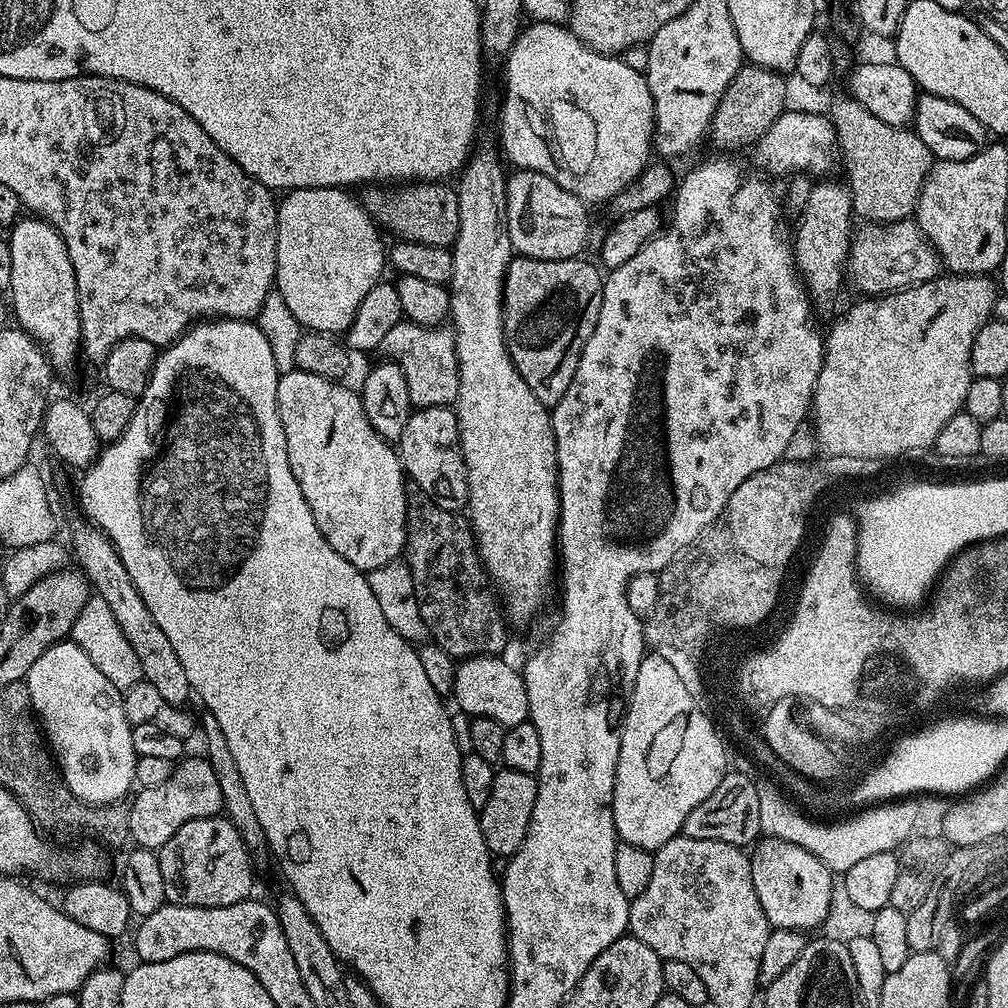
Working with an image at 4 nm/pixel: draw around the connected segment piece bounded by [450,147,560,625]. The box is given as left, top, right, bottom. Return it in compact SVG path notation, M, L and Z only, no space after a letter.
M479 148L469 155L458 176L460 229L450 249L454 262L454 274L450 281L450 327L456 334L460 367L460 385L454 411L458 418L460 449L468 475L466 516L471 523L476 546L480 549L484 571L502 597L507 619L515 625L526 623L539 610L548 591L554 588L554 573L558 568L560 469L556 467L556 439L549 405L543 404L534 390L526 386L504 340L504 275L514 255L504 197L508 193L508 181L497 149Z

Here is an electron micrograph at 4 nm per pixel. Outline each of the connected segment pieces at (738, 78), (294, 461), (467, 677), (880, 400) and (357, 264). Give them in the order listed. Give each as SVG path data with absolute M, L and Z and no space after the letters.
M753 64L741 65L741 68L728 83L722 98L712 115L710 138L720 147L730 152L742 146L755 145L772 126L786 108L786 78L779 72Z
M285 372L278 382L278 414L286 434L290 470L302 490L302 498L306 498L310 506L310 514L314 514L318 530L322 530L330 546L334 546L346 562L367 574L392 560L401 559L408 533L410 488L399 451L370 426L359 395L346 385L309 372Z
M489 654L461 659L456 665L452 696L456 700L455 707L471 718L492 719L510 729L528 720L528 703L521 669L507 664L504 658L500 654Z
M941 274L934 280L925 284L914 284L910 288L902 288L898 292L886 292L873 295L871 298L860 298L857 304L848 308L845 316L840 316L832 324L832 329L827 329L824 338L824 361L822 370L818 374L816 389L812 394L810 405L811 419L816 419L816 440L820 443L821 453L829 456L857 456L862 459L879 461L879 456L900 456L903 452L912 452L915 448L931 449L938 438L938 430L950 422L955 412L964 407L966 390L974 379L970 366L970 350L974 346L974 338L978 330L992 316L992 307L998 295L998 288L992 284L987 275L982 276L957 276L955 274Z
M294 188L287 193L285 200L279 201L276 210L276 282L275 291L282 294L282 298L286 298L286 306L290 306L290 311L294 314L294 318L298 318L301 329L311 330L313 332L326 332L329 334L347 333L350 322L354 322L354 314L358 314L358 306L362 306L362 298L366 298L366 294L370 294L370 290L374 285L381 283L384 272L384 264L386 268L386 244L380 241L382 235L381 229L378 227L371 214L364 209L363 203L359 199L356 200L351 196L351 191L339 188Z

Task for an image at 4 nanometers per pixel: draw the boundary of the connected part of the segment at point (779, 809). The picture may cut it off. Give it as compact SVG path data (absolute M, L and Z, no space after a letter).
M760 782L757 783L756 789L760 799L761 833L764 836L794 842L794 846L802 846L810 850L810 854L817 856L836 874L848 872L850 866L854 866L861 858L867 858L869 854L886 852L886 846L894 846L894 840L903 844L917 831L916 819L919 818L920 812L916 809L916 800L912 798L901 798L895 802L868 806L849 815L847 817L849 820L840 820L837 824L824 824L828 822L821 822L805 814L799 807L796 809L774 785Z

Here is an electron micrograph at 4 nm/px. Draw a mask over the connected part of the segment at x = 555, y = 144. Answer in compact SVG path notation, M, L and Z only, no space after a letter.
M532 22L521 31L517 36L514 46L509 50L504 64L504 105L500 108L500 144L504 147L503 155L508 155L507 163L515 166L517 169L529 168L535 172L546 174L550 178L554 178L554 182L558 182L558 186L562 186L566 190L570 190L579 200L585 202L605 202L612 196L622 191L624 187L630 186L632 182L640 175L644 168L650 164L648 155L654 152L654 125L656 123L656 111L654 110L654 102L652 95L648 89L648 82L645 73L630 70L630 66L626 66L623 59L617 58L612 54L596 52L593 48L589 48L587 44L583 44L578 36L575 36L567 26L563 23L550 24L547 22Z

